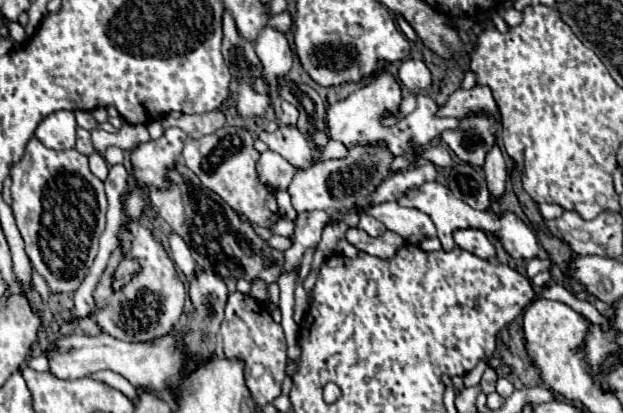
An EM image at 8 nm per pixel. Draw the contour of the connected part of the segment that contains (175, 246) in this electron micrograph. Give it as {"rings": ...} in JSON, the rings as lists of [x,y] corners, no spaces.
{"rings":[[[171,233],[169,235],[169,243],[171,243],[171,251],[173,251],[173,261],[175,261],[175,265],[183,271],[183,273],[187,273],[189,277],[195,273],[195,261],[193,261],[193,257],[191,257],[191,253],[189,253],[189,247],[183,243],[183,239],[179,239],[179,235],[175,235],[175,233]]]}

